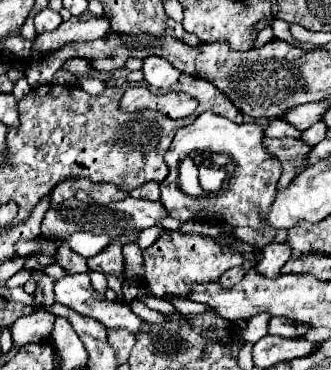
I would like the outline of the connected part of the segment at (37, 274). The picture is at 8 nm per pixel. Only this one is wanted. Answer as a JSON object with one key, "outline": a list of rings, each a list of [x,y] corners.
{"outline":[[[33,269],[33,271],[31,271],[31,277],[33,277],[33,281],[37,283],[37,287],[43,291],[43,297],[45,297],[43,305],[51,307],[51,305],[55,303],[55,295],[53,295],[53,283],[55,283],[55,279],[49,277],[49,275],[47,275],[45,271],[41,271],[41,269]]]}

